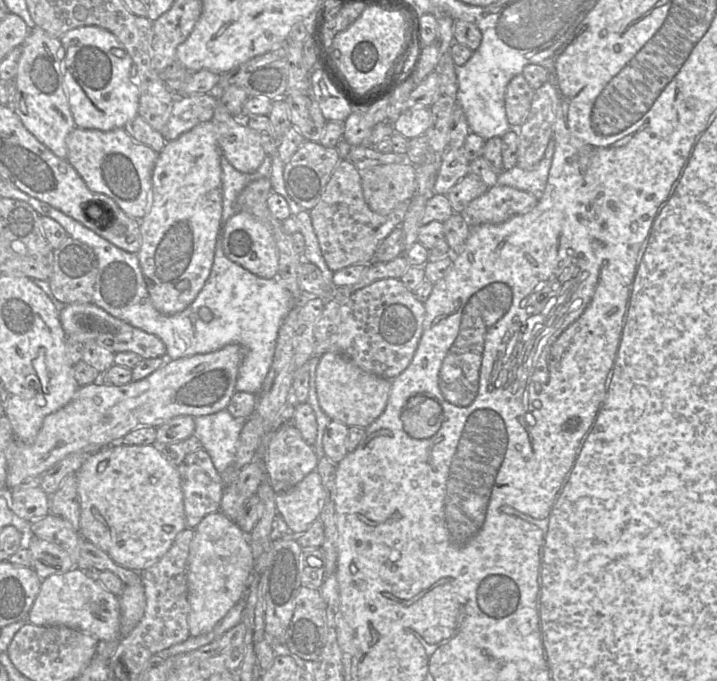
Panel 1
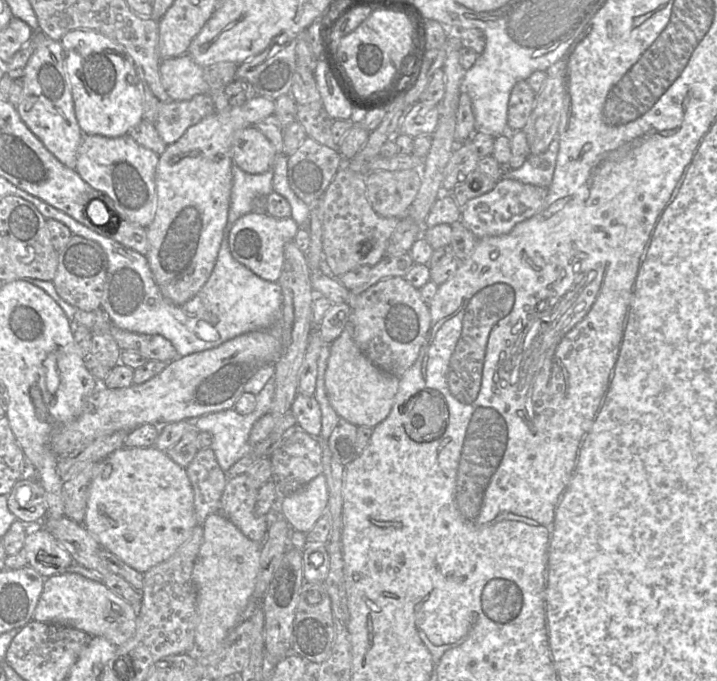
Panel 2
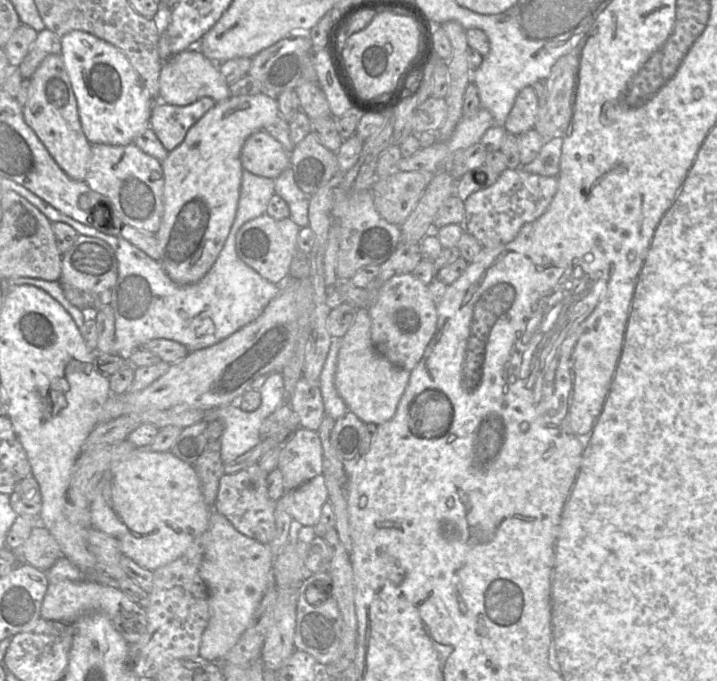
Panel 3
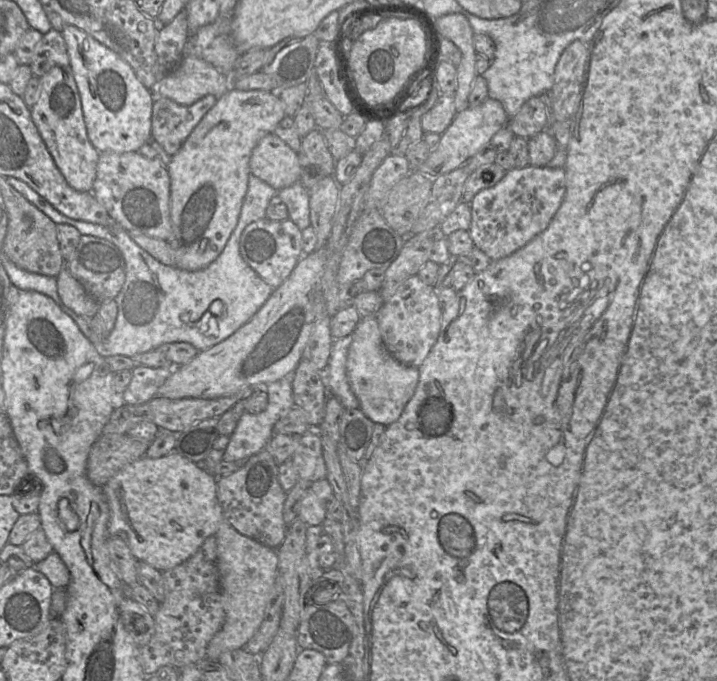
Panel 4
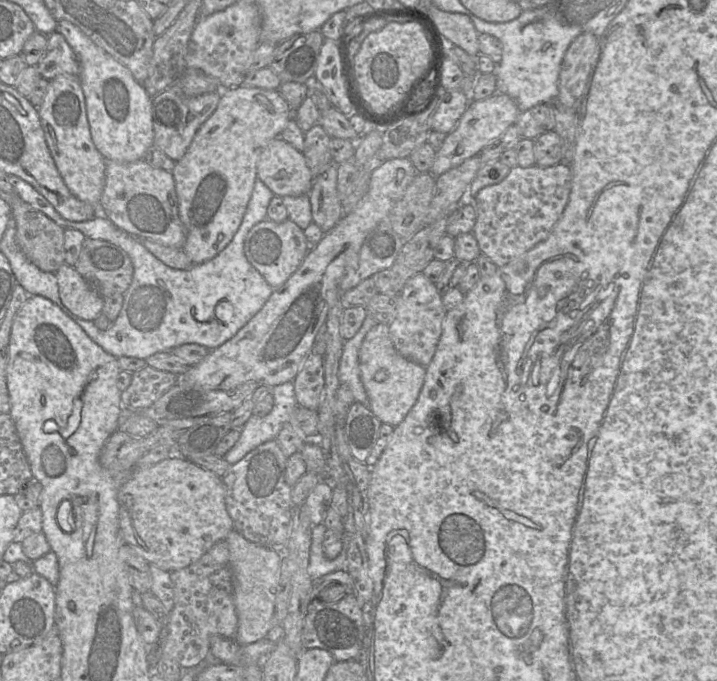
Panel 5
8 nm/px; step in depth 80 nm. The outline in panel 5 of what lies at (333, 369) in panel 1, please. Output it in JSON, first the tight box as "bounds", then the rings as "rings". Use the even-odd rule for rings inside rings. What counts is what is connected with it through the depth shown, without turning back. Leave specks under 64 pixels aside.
{"bounds":[359,323,426,428],"rings":[[[377,323],[366,334],[359,350],[359,367],[369,408],[382,423],[395,428],[415,404],[424,384],[426,367],[399,354],[390,338],[389,325],[382,323]]]}

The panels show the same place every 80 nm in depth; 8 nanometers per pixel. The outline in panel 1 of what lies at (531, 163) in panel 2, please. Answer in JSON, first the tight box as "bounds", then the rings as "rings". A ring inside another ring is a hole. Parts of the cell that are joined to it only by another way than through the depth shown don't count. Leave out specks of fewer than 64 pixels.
{"bounds":[497,136,555,195],"rings":[[[552,136],[543,158],[534,168],[526,170],[515,166],[512,169],[504,170],[498,175],[497,185],[541,195],[546,188],[554,152],[555,139]]]}

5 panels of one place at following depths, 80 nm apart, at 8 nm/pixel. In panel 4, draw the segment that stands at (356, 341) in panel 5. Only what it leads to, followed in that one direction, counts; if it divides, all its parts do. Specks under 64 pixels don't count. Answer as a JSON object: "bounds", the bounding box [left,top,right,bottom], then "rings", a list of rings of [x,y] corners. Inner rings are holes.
{"bounds":[322,334,360,409],"rings":[[[351,334],[341,339],[335,339],[328,365],[322,371],[323,385],[327,392],[336,397],[345,409],[360,407],[357,397],[351,390],[346,372],[346,362],[351,342]]]}

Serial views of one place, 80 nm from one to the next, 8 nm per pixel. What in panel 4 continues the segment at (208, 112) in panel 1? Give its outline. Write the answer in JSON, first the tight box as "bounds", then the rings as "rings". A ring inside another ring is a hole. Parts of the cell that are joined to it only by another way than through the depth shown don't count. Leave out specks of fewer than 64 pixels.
{"bounds":[152,95,217,155],"rings":[[[206,95],[191,105],[181,105],[169,98],[155,96],[152,108],[152,137],[168,155],[175,155],[217,100],[214,95]]]}

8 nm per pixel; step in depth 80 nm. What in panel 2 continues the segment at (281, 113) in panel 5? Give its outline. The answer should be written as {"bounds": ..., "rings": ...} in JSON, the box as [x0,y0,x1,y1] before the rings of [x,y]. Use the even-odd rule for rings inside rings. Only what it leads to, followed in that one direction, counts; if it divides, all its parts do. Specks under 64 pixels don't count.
{"bounds":[145,96,275,306],"rings":[[[255,96],[243,105],[214,112],[189,127],[176,142],[167,145],[159,156],[155,215],[146,228],[148,252],[145,257],[162,295],[175,305],[181,306],[191,300],[205,285],[215,267],[228,222],[233,185],[231,146],[234,134],[272,115],[274,110],[275,100]]]}

